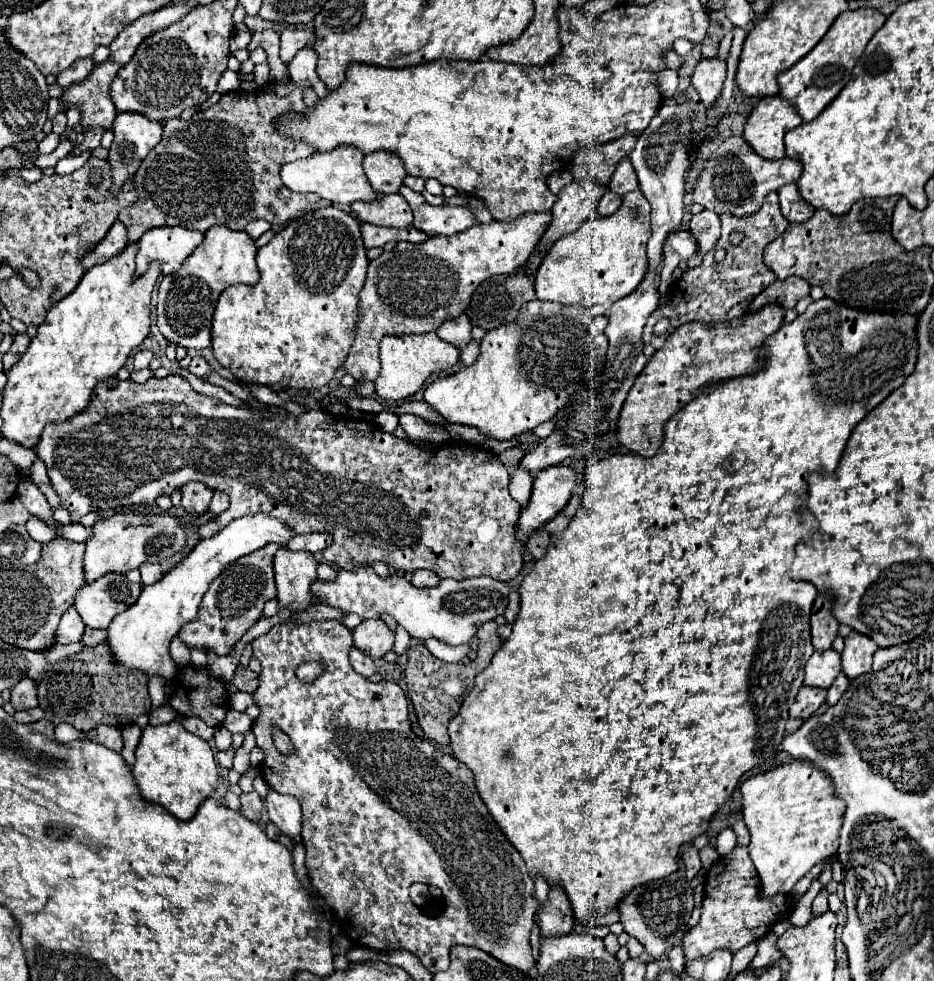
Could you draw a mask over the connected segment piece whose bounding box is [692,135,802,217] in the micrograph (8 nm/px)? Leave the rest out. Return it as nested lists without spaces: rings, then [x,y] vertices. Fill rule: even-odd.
[[[728,137],[704,163],[702,173],[696,179],[692,199],[700,203],[704,209],[712,209],[718,215],[732,213],[734,217],[748,217],[756,213],[770,191],[778,191],[786,183],[798,181],[802,173],[802,163],[794,159],[778,159],[768,161],[762,159],[742,137]]]

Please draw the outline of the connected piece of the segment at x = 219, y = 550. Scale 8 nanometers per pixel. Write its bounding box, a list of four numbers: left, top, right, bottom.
[106,513,294,679]

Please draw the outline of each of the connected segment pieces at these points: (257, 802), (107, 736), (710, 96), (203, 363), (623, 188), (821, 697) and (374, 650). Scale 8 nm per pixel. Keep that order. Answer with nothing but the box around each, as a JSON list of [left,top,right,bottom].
[[240,791,264,821],[84,727,122,751],[692,59,726,107],[190,357,214,381],[608,157,638,197],[790,687,826,719],[352,619,394,659]]

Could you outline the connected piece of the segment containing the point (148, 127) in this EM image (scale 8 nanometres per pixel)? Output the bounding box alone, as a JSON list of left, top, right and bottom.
[110,113,162,195]

